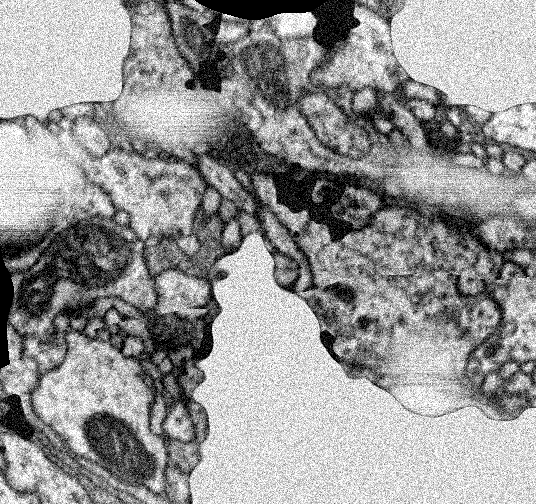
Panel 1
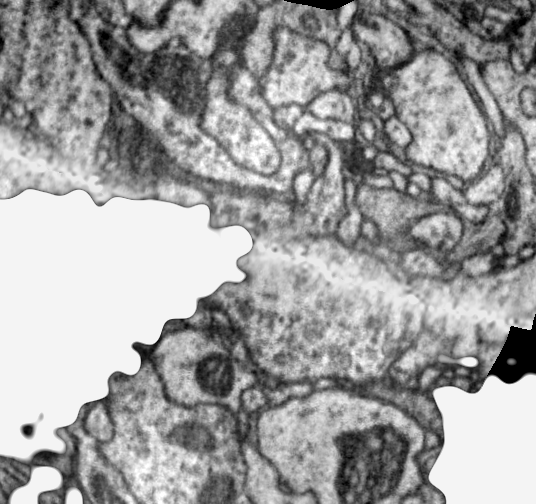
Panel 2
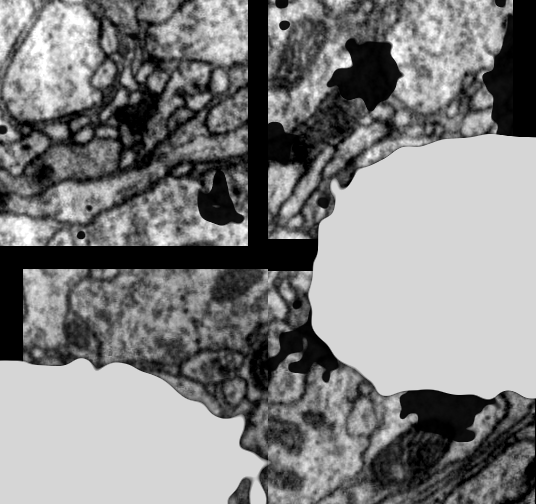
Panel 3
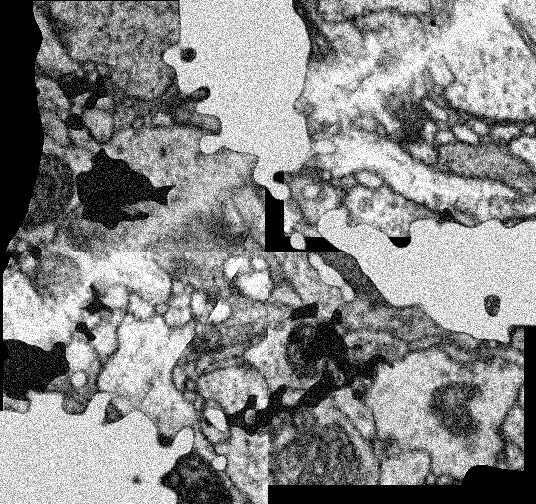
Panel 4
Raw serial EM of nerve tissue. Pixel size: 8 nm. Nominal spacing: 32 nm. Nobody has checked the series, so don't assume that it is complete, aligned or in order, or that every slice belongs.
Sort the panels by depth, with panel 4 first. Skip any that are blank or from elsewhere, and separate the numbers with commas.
4, 3, 1, 2

